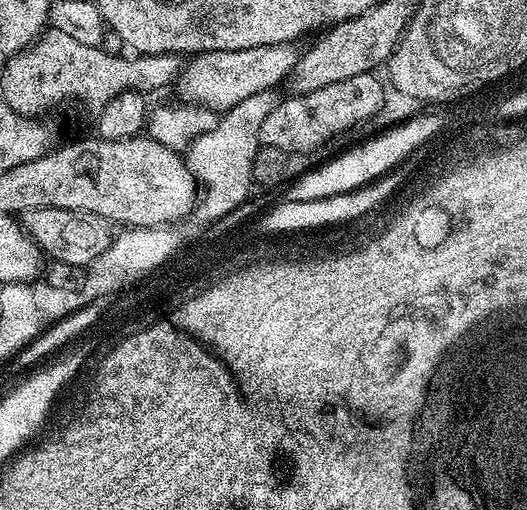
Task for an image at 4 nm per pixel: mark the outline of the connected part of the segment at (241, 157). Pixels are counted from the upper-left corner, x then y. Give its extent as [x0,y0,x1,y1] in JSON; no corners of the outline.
[186,91,278,215]

